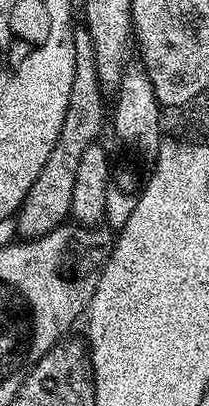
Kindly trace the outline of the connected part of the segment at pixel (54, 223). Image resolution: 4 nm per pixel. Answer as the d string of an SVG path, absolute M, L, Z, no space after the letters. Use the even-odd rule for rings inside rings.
M85 27L75 29L75 66L73 67L73 87L69 91L69 107L65 107L65 123L61 123L61 135L41 167L41 175L33 179L33 187L19 205L17 214L18 236L23 239L43 237L70 218L73 203L73 182L77 180L77 166L85 147L98 142L99 132L109 117L109 105L105 102L103 88L97 79L97 63L93 51L93 39Z

